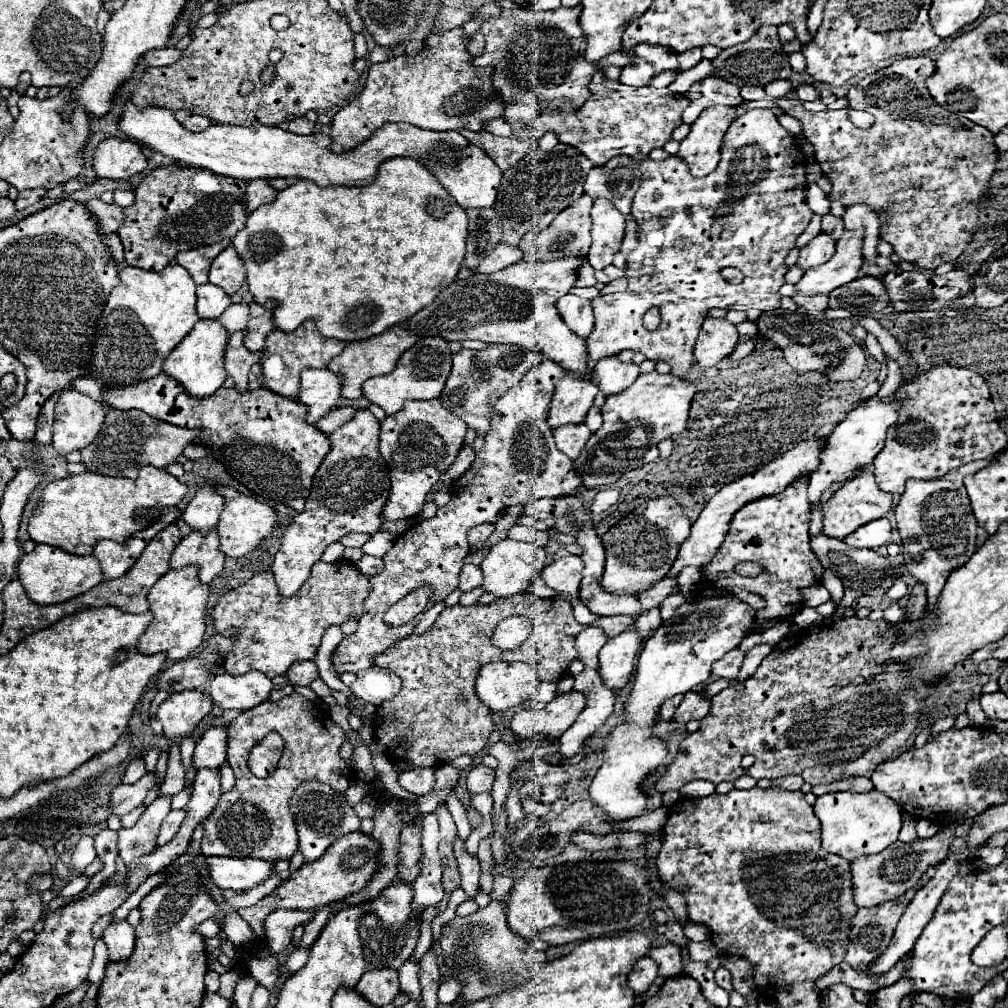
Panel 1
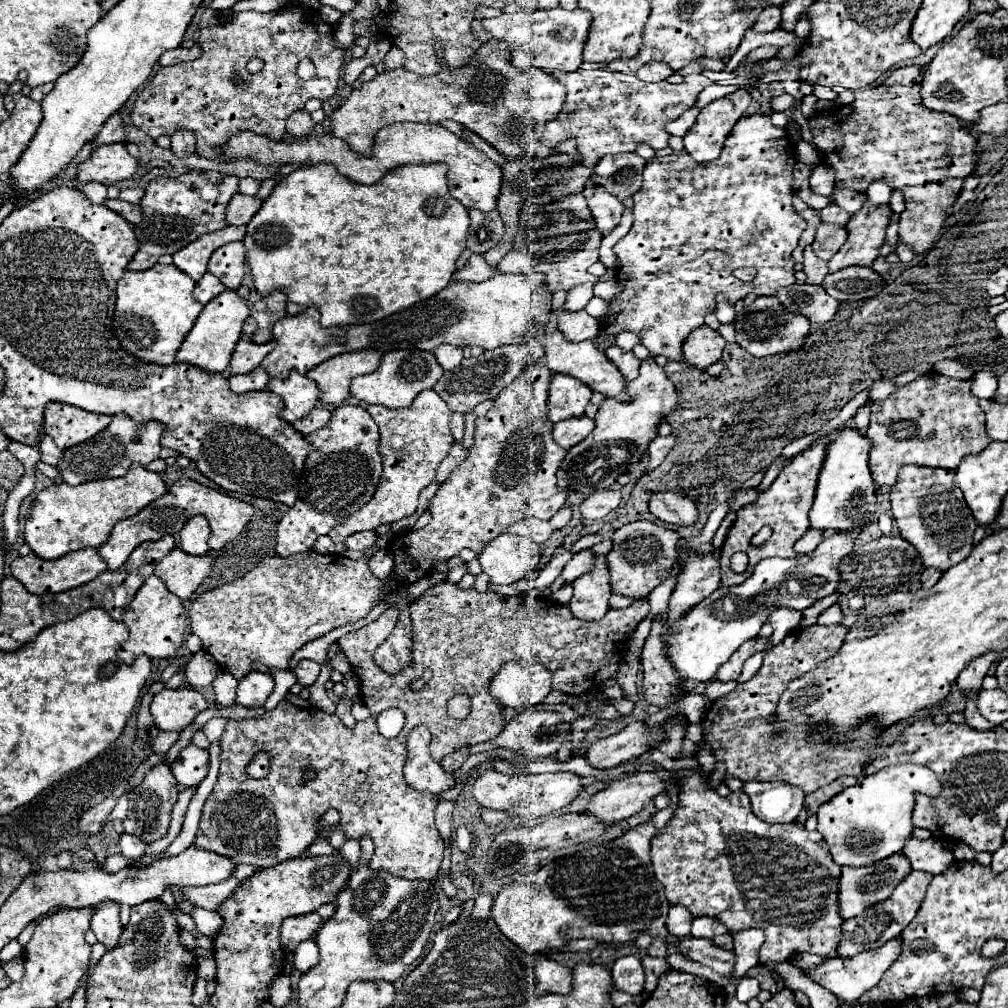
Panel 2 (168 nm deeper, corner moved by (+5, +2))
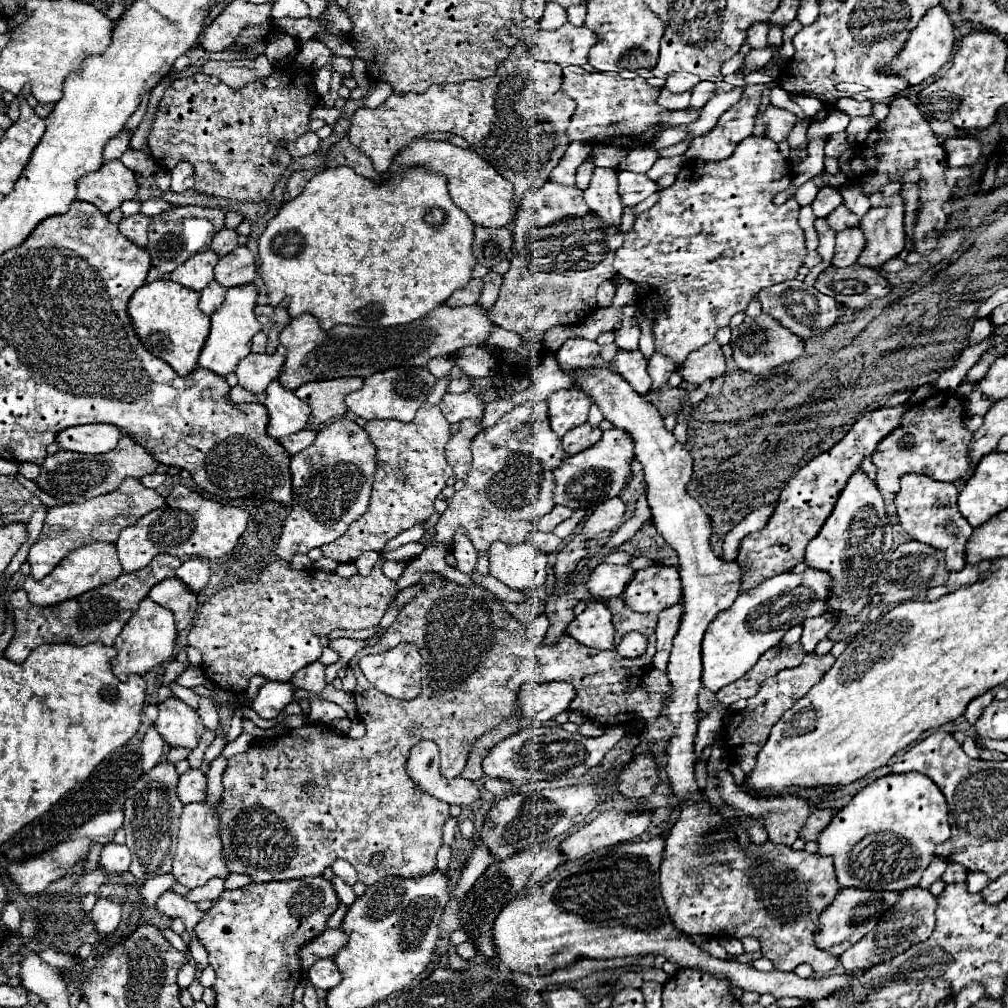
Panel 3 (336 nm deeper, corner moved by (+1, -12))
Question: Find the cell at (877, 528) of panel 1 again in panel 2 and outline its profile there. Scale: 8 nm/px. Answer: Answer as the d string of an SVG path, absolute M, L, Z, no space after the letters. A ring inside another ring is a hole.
M831 534L813 552L799 554L795 558L765 558L753 574L739 586L721 586L709 600L697 604L677 622L679 632L667 632L663 636L667 656L677 674L689 682L709 682L715 678L717 668L729 660L729 656L747 640L755 638L769 614L777 608L805 610L817 600L831 596L841 580L837 564L855 546L855 538Z

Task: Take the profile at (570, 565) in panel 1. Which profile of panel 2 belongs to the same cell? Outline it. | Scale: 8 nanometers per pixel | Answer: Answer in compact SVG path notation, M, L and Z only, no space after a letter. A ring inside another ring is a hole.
M581 550L579 554L573 556L571 562L567 562L567 566L563 568L561 576L567 580L567 582L573 582L577 580L579 576L591 572L595 566L595 554L591 550Z

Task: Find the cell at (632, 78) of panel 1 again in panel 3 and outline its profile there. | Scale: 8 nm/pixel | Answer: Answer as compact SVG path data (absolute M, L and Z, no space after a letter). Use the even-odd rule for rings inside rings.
M677 72L677 74L669 74L669 78L665 80L663 90L669 90L669 92L685 92L685 90L691 90L697 82L699 82L697 76L687 74L687 72Z

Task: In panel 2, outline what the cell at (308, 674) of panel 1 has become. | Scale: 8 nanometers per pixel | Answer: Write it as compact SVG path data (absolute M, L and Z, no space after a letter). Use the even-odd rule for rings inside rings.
M301 660L293 672L295 672L297 682L301 686L311 686L317 680L317 676L319 676L321 666L317 662L313 662L313 660Z

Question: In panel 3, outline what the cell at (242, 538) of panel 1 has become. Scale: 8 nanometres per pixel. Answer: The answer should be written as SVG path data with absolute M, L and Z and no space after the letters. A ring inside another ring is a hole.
M177 486L163 508L157 508L143 518L139 518L137 524L125 528L119 534L117 540L117 554L123 566L123 572L135 572L145 566L157 556L157 554L173 554L173 556L199 556L205 560L221 558L225 554L231 554L237 546L237 540L247 528L249 514L241 508L223 506L215 500L207 500L197 492L191 492L185 486Z

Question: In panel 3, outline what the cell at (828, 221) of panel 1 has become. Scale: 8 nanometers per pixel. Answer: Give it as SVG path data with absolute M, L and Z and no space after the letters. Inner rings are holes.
M839 206L837 210L833 210L833 214L829 214L825 220L827 220L827 224L829 224L835 232L841 232L841 230L859 226L859 218L857 218L853 212L849 212L845 206Z

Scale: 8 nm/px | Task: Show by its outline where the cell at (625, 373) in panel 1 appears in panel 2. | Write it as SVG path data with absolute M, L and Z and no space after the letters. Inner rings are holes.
M611 344L611 346L605 350L605 354L609 356L609 360L613 360L613 364L617 364L617 368L621 370L621 374L625 376L627 382L631 382L633 378L637 378L641 360L637 360L633 352L625 352L625 350L621 350L619 346Z

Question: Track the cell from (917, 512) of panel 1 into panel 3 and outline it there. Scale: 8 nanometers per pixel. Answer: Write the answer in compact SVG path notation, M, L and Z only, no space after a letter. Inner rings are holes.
M905 474L901 478L901 490L895 496L897 518L901 528L909 534L911 540L925 542L935 550L945 554L945 566L949 572L959 572L967 564L965 546L973 534L973 528L957 510L957 486L947 482L937 482L923 474Z

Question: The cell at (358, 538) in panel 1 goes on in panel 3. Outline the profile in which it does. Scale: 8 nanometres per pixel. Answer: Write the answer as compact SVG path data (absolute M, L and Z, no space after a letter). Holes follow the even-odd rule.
M365 552L365 554L361 554L361 558L355 560L355 566L357 566L359 574L361 574L361 576L367 576L367 574L371 572L373 564L377 562L377 558L379 558L377 552Z

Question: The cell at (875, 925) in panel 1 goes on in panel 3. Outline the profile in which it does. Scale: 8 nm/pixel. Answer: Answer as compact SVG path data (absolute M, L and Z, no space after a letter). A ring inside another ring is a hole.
M919 886L903 890L903 898L897 902L897 906L893 906L889 916L881 918L877 922L877 926L865 938L861 938L861 942L853 944L849 950L845 950L845 954L841 954L841 958L839 958L841 966L847 972L867 970L869 966L885 962L885 960L905 952L909 946L927 940L935 928L935 908L937 908L937 898L929 890L919 888Z

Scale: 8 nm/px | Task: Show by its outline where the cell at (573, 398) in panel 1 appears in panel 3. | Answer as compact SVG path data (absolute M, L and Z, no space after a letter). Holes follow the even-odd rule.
M577 388L559 390L547 398L549 404L549 420L553 432L561 438L575 426L587 422L587 414L591 408L591 400Z

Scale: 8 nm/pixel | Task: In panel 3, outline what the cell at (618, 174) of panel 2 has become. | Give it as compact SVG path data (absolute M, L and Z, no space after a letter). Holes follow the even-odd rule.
M617 172L617 182L619 182L619 196L625 206L635 206L659 190L657 184L649 180L645 174Z

